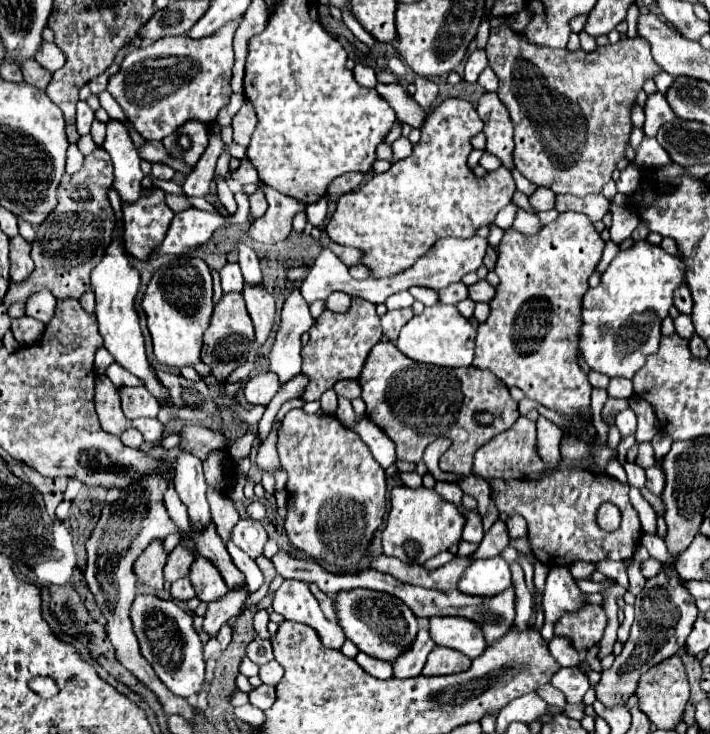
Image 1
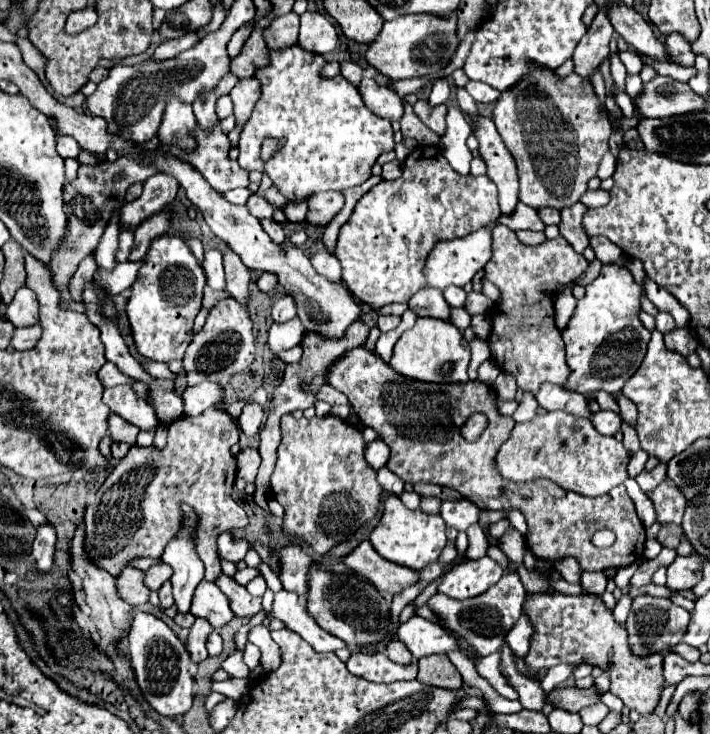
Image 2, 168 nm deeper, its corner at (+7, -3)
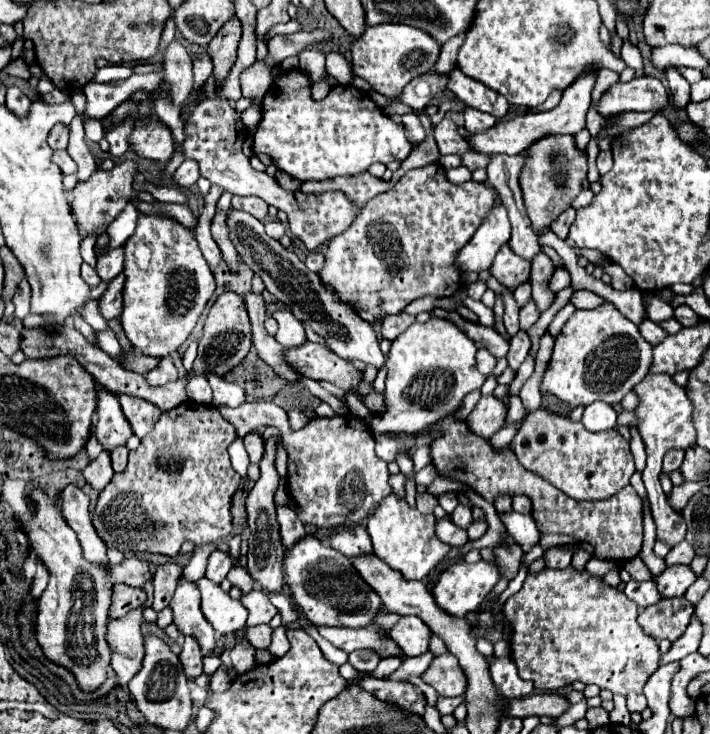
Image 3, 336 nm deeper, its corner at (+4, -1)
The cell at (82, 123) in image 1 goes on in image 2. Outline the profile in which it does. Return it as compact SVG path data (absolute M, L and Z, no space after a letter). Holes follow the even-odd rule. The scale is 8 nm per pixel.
M69 136L57 138L57 152L59 152L63 158L77 158L79 150L81 150L81 148L77 146L77 142L73 142L73 138L69 138Z

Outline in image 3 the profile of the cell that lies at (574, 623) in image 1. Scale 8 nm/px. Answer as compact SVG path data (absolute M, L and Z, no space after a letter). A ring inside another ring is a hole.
M568 566L564 570L544 568L538 574L528 572L522 588L506 600L504 610L504 616L512 626L510 656L518 666L520 678L534 682L534 688L538 690L556 692L568 684L584 682L626 696L628 692L642 692L644 684L658 668L658 642L640 628L636 620L638 606L628 600L622 590L604 584L602 578L594 578L586 570L578 572Z

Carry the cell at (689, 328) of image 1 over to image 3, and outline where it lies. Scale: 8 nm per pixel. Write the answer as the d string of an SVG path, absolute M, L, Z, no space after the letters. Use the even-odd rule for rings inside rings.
M648 294L642 302L644 302L646 314L648 314L648 318L650 318L650 320L654 320L654 322L662 322L662 320L672 318L674 308L672 308L668 302L660 300L656 294Z

